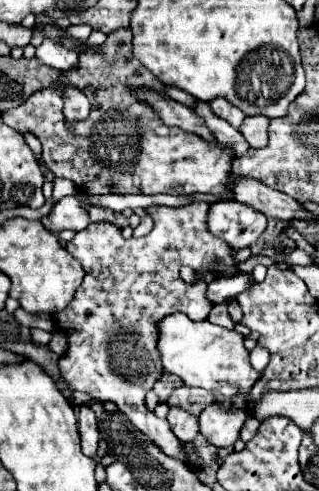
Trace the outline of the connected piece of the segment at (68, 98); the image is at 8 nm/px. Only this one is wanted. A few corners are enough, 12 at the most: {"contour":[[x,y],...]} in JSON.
{"contour":[[79,89],[63,95],[68,126],[87,119],[89,101]]}

